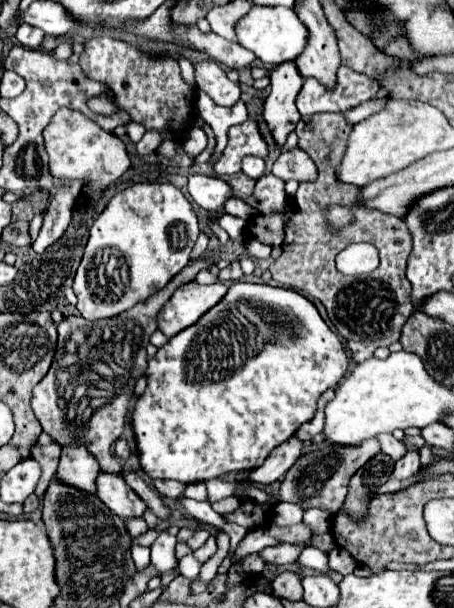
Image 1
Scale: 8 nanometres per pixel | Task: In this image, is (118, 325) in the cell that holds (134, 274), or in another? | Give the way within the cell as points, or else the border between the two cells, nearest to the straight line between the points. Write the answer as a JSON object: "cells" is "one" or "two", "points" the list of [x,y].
{"cells":"two","points":[[80,314],[88,321],[101,321],[118,316],[133,308],[135,304],[144,302],[153,294],[165,288],[191,262]]}

